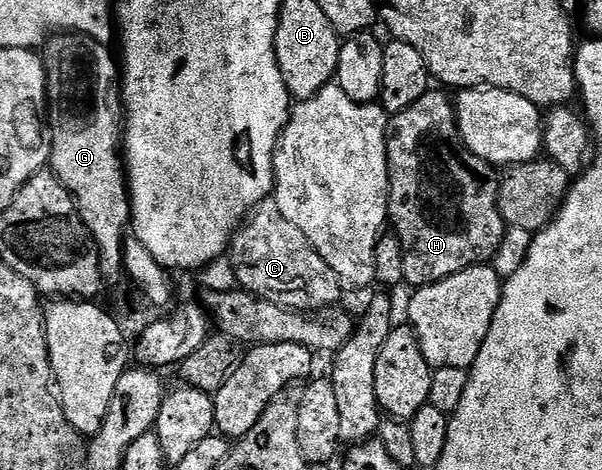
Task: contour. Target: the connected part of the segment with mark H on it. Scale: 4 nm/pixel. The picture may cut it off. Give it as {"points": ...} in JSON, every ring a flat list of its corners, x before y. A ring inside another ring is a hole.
{"points":[[434,88,416,104,404,108,400,113,389,119,386,128,386,155,390,165,390,213,389,225,394,225,393,233,402,243,402,277,405,285,410,288,430,286,441,278,452,276,456,272,466,270,470,266,477,266,493,259,502,237,507,232,507,225,498,210,497,181,490,179,492,167,483,158,477,158,469,153,466,162,434,162,434,166,422,166,418,170,418,162,426,162,422,158,422,142,434,150,434,142,442,142,442,138,449,138,454,142,456,138,456,119,454,116,454,102,441,89],[418,174,426,178,426,174,450,174,450,182,418,182]]}

